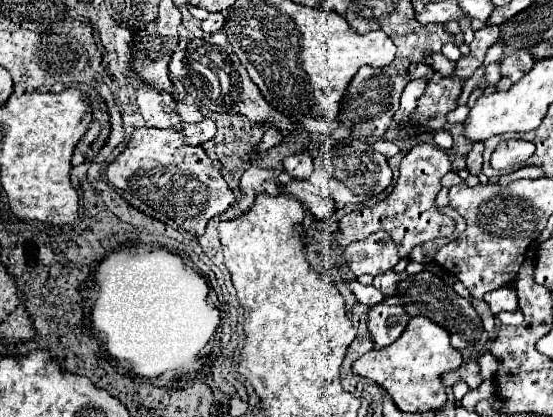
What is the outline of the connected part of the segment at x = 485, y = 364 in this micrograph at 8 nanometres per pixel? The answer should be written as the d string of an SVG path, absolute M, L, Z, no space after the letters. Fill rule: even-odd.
M487 351L487 353L483 353L477 361L479 361L479 365L481 365L479 375L481 375L483 379L493 379L493 377L497 375L497 371L499 371L499 359L497 359L495 355L491 355L491 353Z

